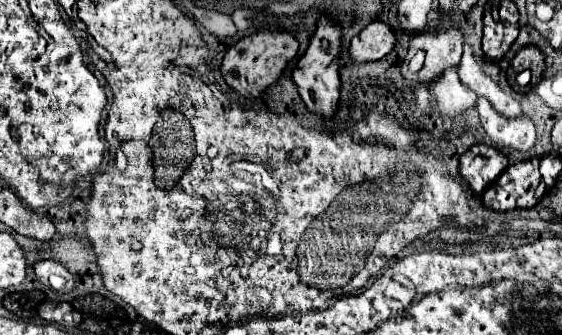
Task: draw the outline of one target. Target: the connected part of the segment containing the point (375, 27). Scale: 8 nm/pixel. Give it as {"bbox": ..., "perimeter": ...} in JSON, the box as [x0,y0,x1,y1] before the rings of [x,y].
{"bbox":[349,20,397,62],"perimeter":[[[373,20],[351,40],[349,54],[355,62],[375,62],[385,58],[395,48],[395,44],[397,40],[393,30],[385,22]]]}

